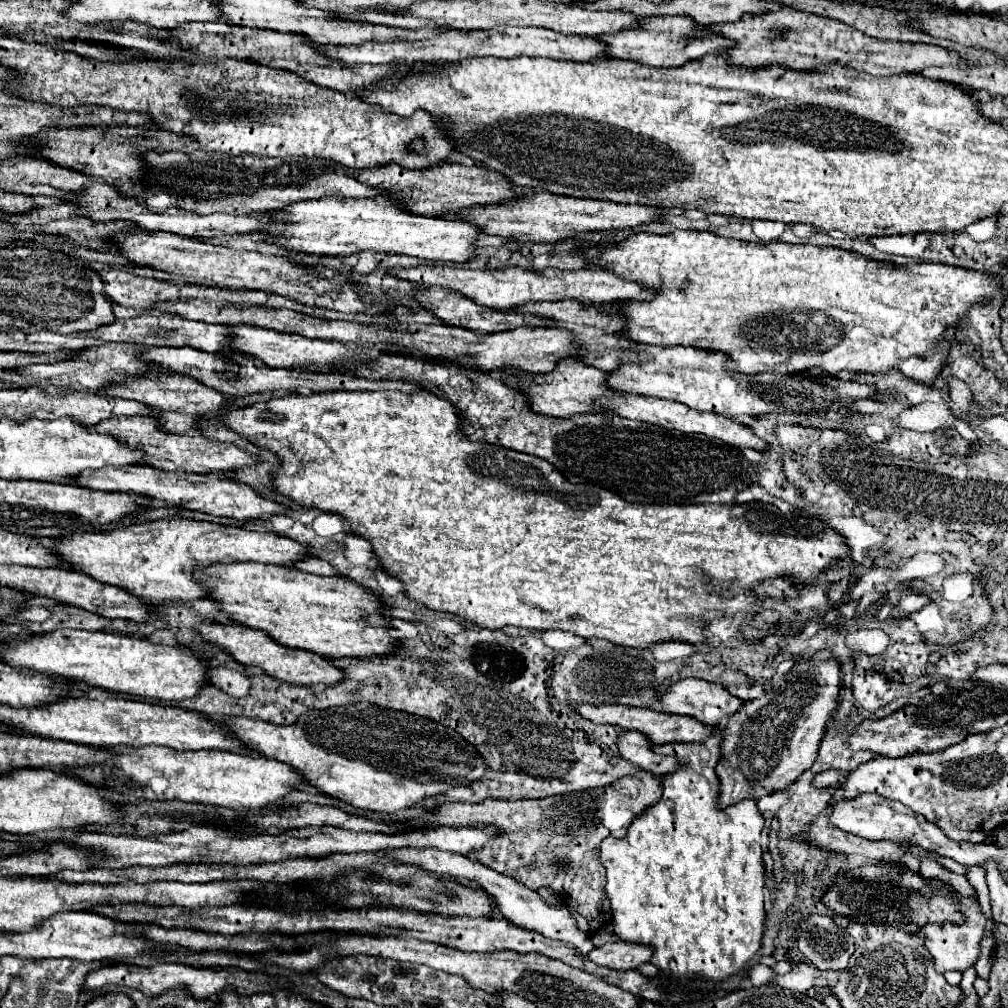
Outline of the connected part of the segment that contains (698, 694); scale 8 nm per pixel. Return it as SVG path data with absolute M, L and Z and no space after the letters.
M683 679L683 681L673 683L665 691L661 701L663 701L663 711L695 717L697 721L711 725L711 727L719 727L721 721L725 723L729 717L739 713L745 705L745 701L739 699L737 695L729 693L729 689L725 685L717 685L717 683L709 683L709 681L701 681L701 679Z

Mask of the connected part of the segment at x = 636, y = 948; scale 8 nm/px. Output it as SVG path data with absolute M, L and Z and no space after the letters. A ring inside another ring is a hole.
M615 941L593 949L587 957L599 967L637 969L649 961L651 949L645 949L645 945L627 945L625 941Z

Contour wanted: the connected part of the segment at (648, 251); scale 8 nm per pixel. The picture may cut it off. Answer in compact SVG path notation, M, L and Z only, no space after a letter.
M673 231L673 233L669 233L669 235L651 235L651 233L633 233L629 239L625 239L623 243L619 243L619 245L609 245L609 247L603 247L603 251L599 251L599 249L595 249L595 247L591 247L589 249L589 259L593 261L593 263L599 263L599 267L603 267L603 269L611 269L613 273L617 273L617 275L621 275L623 279L633 279L633 281L639 281L641 285L645 285L645 287L651 287L651 289L659 289L659 293L657 293L657 297L653 299L653 301L625 301L625 303L621 303L621 309L623 309L623 313L625 313L625 317L629 319L629 323L627 323L627 335L633 339L633 341L637 341L637 343L651 343L651 345L691 345L691 347L701 347L701 349L717 349L717 351L723 351L723 353L727 353L729 357L731 357L731 361L729 361L729 365L733 365L739 373L761 373L761 371L777 371L777 369L781 369L783 373L787 373L787 371L803 371L803 369L811 369L811 367L819 367L819 369L823 369L823 371L827 371L829 375L839 375L841 371L849 371L849 373L887 373L887 371L891 371L891 369L899 369L905 377L909 377L909 379L913 379L913 381L919 381L919 383L923 383L923 385L927 385L927 387L935 387L935 381L937 381L937 377L941 375L941 371L943 371L943 367L945 367L945 359L949 357L949 351L951 351L951 345L953 345L953 335L951 335L951 339L947 339L947 331L953 327L953 331L955 331L955 323L975 305L975 303L979 303L979 305L987 305L993 297L995 297L995 293L1001 289L1001 281L999 281L999 277L997 275L989 275L989 273L981 273L981 271L971 271L971 269L963 269L963 267L953 267L953 265L943 265L943 263L907 263L907 265L903 265L903 267L895 267L895 263L885 263L885 261L875 261L875 259L869 259L869 257L863 257L863 255L859 255L859 253L855 253L855 251L845 251L845 249L839 249L839 247L815 247L815 245L809 245L809 243L805 243L805 245L789 245L789 243L781 243L781 241L773 241L773 243L757 243L757 241L741 241L741 239L733 239L733 237L723 237L723 235L717 235L717 233L711 233L711 231Z

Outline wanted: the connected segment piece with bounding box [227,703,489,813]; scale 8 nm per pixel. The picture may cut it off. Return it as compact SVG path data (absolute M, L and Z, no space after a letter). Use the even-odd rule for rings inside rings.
M353 703L341 705L331 709L311 709L305 711L293 725L273 725L253 719L227 719L229 729L251 749L259 751L269 759L283 761L299 769L309 781L309 785L317 787L319 791L343 799L359 809L379 811L379 813L395 813L409 807L421 805L427 797L435 797L453 789L455 785L471 785L485 775L489 767L485 767L485 759L477 753L473 745L469 745L459 733L453 729L409 713L383 709L373 703Z

